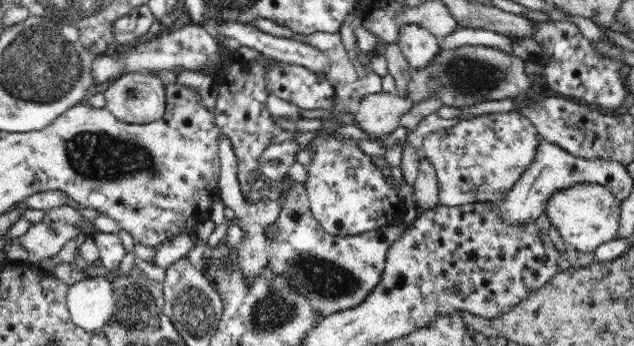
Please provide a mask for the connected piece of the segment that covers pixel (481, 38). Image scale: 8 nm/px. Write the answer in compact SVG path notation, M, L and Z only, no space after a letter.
M457 27L449 35L439 37L438 43L443 49L456 49L465 44L489 46L502 50L505 54L511 55L513 39L507 35L499 35L495 31L485 29L471 29L471 27Z

